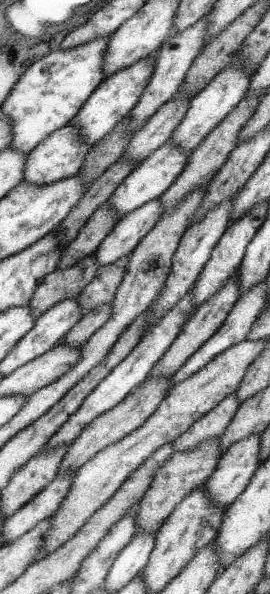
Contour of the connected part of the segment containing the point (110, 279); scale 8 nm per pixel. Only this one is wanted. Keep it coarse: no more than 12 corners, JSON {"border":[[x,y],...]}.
{"border":[[129,257],[98,269],[79,294],[84,313],[113,301]]}

